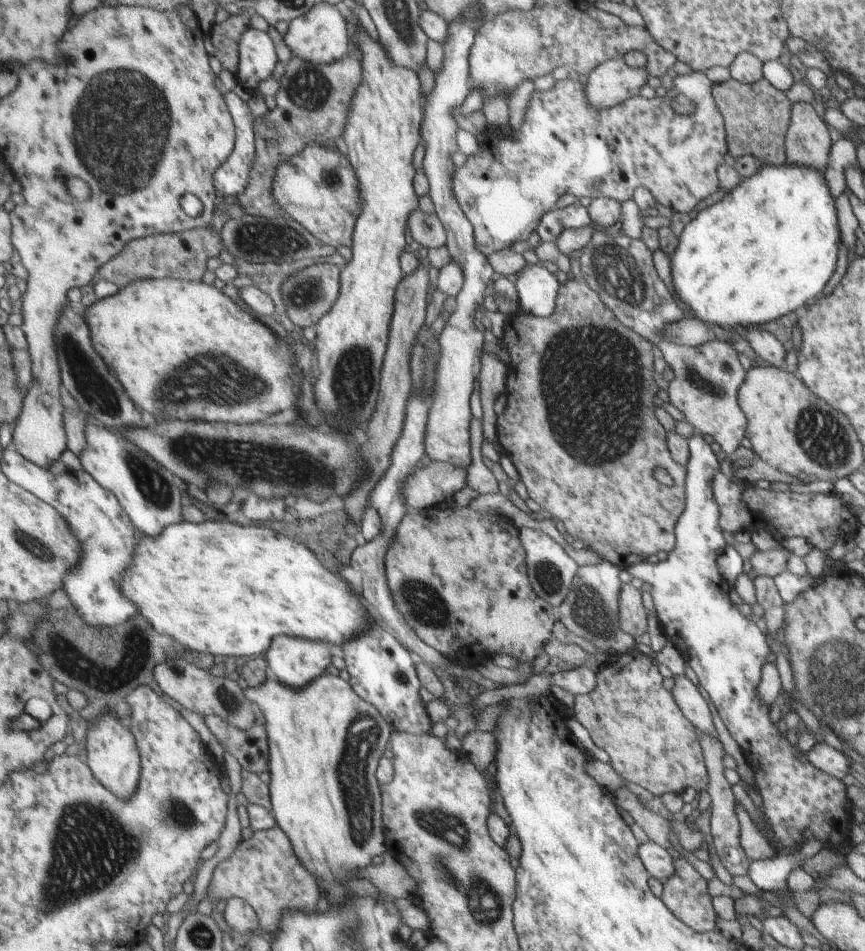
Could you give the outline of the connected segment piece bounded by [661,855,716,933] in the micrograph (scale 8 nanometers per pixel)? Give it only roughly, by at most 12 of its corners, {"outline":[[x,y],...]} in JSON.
{"outline":[[681,856],[663,904],[695,932],[712,931],[705,880]]}

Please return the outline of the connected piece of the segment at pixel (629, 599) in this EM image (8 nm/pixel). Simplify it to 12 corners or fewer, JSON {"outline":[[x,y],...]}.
{"outline":[[630,583],[622,586],[619,628],[633,638],[645,632],[645,608]]}

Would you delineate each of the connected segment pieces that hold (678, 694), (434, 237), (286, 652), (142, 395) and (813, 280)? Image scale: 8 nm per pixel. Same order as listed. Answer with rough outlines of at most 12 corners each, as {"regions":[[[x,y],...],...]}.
{"regions":[[[675,675],[670,692],[695,730],[715,737],[711,714],[696,686]],[[415,210],[406,221],[412,247],[439,248],[446,242],[435,214]],[[278,636],[264,658],[283,686],[310,686],[338,652],[330,642]],[[137,279],[82,310],[157,420],[297,406],[291,348],[215,286]],[[762,164],[682,228],[672,288],[729,329],[835,268],[823,174]]]}

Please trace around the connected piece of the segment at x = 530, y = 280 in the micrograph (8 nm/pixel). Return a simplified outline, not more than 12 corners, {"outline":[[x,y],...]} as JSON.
{"outline":[[543,266],[520,270],[518,306],[536,317],[554,309],[559,284]]}

